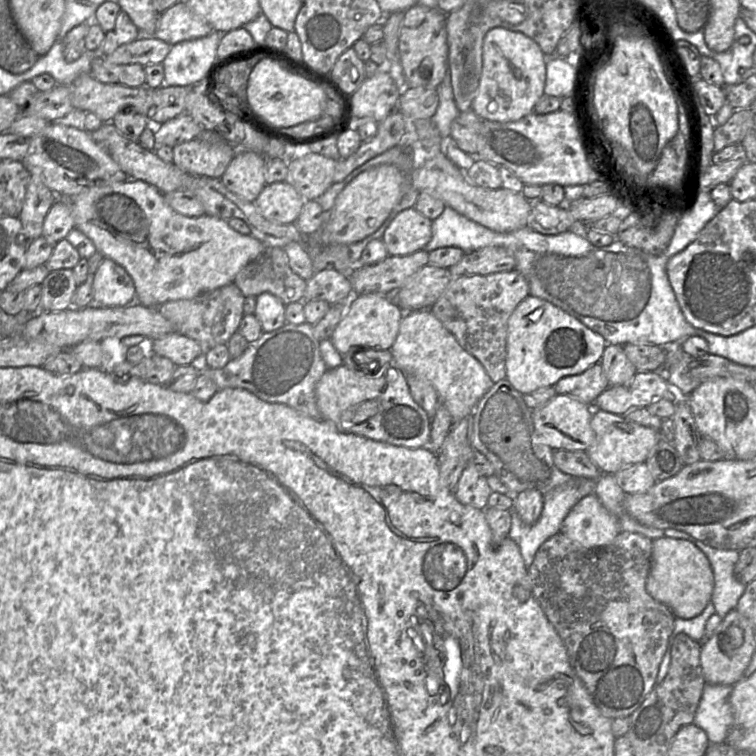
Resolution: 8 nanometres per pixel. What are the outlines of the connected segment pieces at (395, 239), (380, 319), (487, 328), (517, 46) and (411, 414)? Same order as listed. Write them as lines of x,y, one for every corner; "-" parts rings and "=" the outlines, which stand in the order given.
415,207
396,215
383,237
388,255
404,256
423,250
432,237
432,221
=
366,293
350,299
344,316
330,338
334,348
342,356
352,347
390,350
396,340
404,311
389,296
391,295
=
517,270
489,275
453,277
430,307
430,311
454,335
460,346
483,365
492,382
497,383
506,379
508,320
516,307
528,296
530,296
528,282
=
502,27
490,29
483,41
480,85
471,110
482,120
501,123
515,122
531,114
544,95
547,58
525,34
=
344,364
328,369
317,382
315,393
317,408
322,419
333,424
339,432
356,434
371,440
408,448
420,448
429,444
431,418
414,401
406,375
395,364
388,365
381,376
367,376
353,371

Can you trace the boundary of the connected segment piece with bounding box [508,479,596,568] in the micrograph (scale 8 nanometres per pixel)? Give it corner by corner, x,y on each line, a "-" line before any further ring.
576,479
573,484
557,487
544,495
544,505
538,521
534,524
525,524
512,508
512,524
508,537
510,537
519,547
524,563
529,568
535,558
539,547
550,537
561,531
562,523
573,506
583,497
594,493
596,480

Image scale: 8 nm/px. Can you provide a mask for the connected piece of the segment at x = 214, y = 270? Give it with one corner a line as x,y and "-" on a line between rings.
127,179
121,182
114,182
106,186
95,186
84,189
79,194
65,198
70,201
75,228
79,229
94,243
98,252
122,266
133,279
136,300
135,302
145,307
158,307
170,301
193,299
203,293
215,290
234,282
238,272
247,264
253,261
265,248
265,245
252,235
243,235
232,229
227,220
217,217
203,215
200,217
188,217
174,211
166,202
164,193
159,189
142,180

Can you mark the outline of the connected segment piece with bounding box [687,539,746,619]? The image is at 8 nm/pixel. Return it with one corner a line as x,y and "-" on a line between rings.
696,539
687,541
695,544
710,562
714,575
714,589
710,602
714,605
716,614
723,619
731,610
736,609
746,589
746,585
734,576
740,551
713,548

